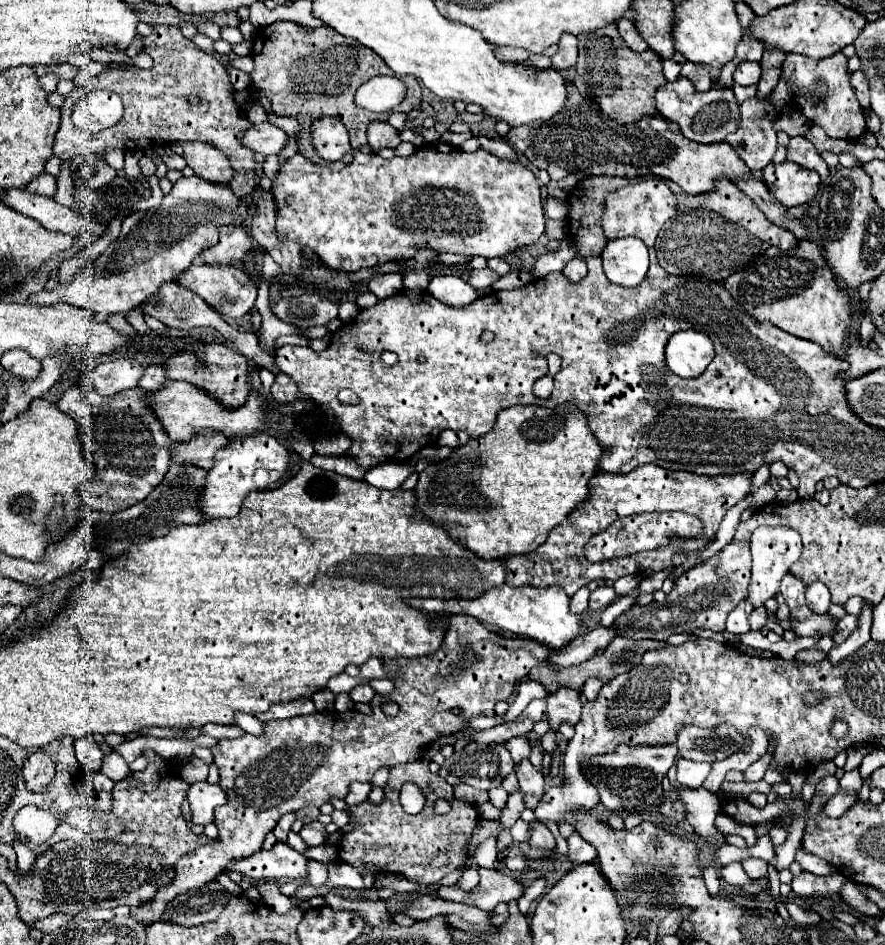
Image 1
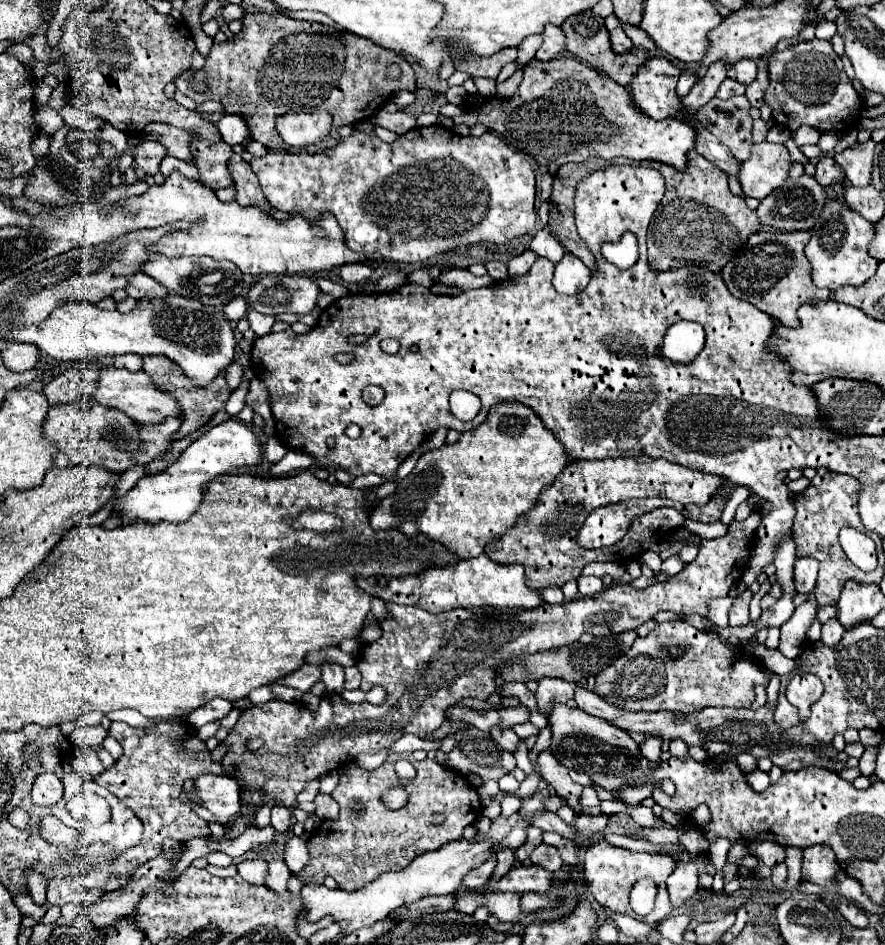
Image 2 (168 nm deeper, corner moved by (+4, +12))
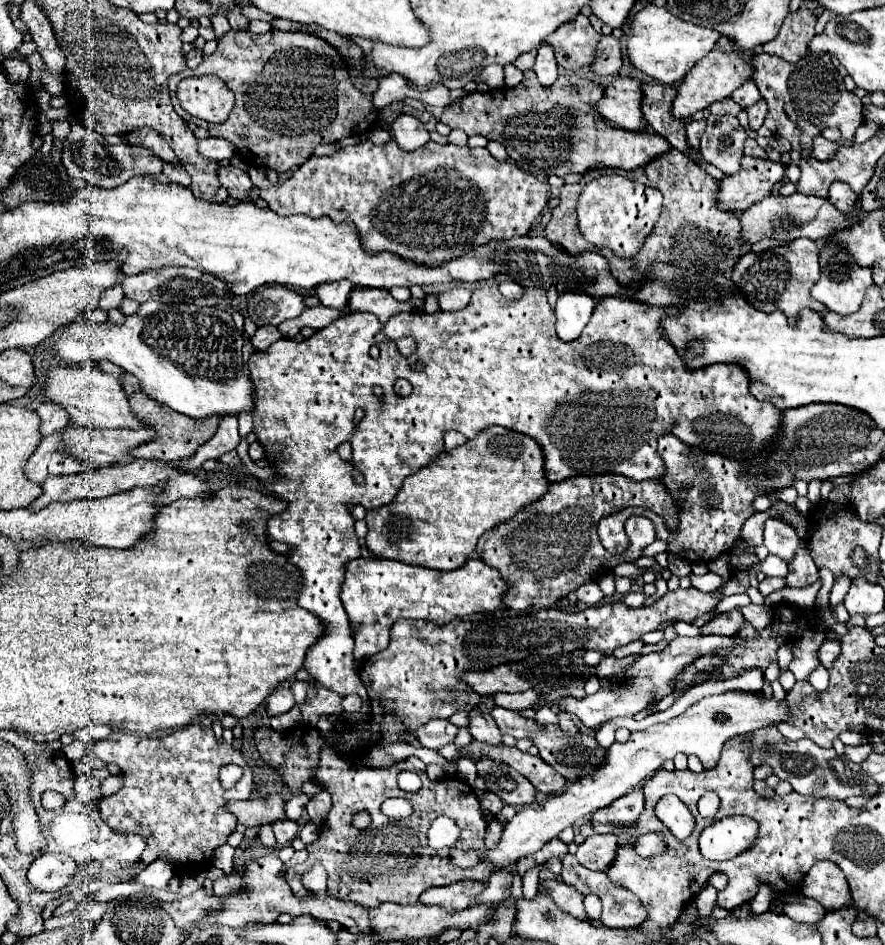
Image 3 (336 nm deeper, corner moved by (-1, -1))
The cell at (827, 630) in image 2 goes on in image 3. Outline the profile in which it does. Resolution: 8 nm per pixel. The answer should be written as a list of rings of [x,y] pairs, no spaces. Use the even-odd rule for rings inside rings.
[[[825,640],[819,648],[819,662],[829,670],[829,666],[833,666],[839,652],[841,652],[841,646],[837,640]]]

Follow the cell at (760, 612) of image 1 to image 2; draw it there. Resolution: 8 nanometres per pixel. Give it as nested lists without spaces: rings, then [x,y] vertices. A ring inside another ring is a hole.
[[[746,589],[742,595],[738,595],[734,599],[734,605],[730,609],[730,627],[738,627],[738,625],[748,625],[750,615],[748,615],[748,605],[752,601],[752,591]]]

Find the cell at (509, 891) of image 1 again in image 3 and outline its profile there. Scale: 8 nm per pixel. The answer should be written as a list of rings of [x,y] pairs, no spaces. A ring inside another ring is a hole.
[[[547,880],[547,882],[541,882],[539,890],[553,896],[555,904],[561,906],[561,910],[569,912],[571,916],[575,916],[579,920],[589,920],[589,916],[583,908],[583,896],[573,886],[567,886],[565,882],[559,882],[559,880]]]

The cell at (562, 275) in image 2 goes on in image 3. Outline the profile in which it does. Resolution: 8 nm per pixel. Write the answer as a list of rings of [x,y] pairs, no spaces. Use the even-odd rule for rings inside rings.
[[[577,292],[561,294],[555,306],[557,338],[561,338],[563,342],[577,340],[593,314],[593,306],[595,302],[587,294]]]

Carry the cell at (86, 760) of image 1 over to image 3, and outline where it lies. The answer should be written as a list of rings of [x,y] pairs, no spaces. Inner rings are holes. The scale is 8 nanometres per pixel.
[[[79,774],[73,782],[75,798],[83,804],[91,804],[101,796],[101,782],[89,774]]]

